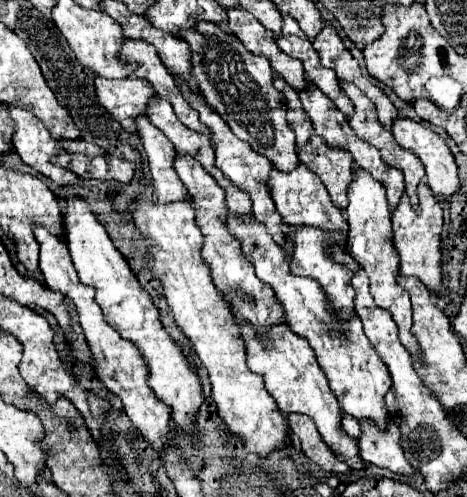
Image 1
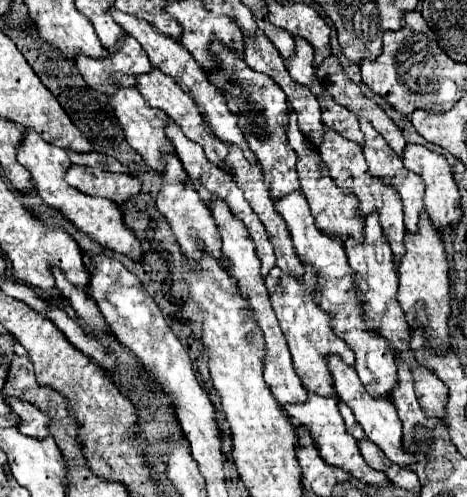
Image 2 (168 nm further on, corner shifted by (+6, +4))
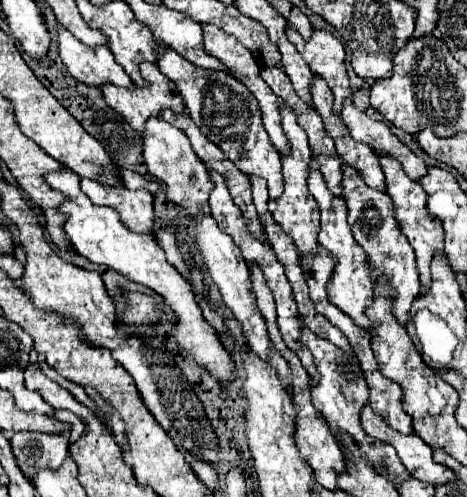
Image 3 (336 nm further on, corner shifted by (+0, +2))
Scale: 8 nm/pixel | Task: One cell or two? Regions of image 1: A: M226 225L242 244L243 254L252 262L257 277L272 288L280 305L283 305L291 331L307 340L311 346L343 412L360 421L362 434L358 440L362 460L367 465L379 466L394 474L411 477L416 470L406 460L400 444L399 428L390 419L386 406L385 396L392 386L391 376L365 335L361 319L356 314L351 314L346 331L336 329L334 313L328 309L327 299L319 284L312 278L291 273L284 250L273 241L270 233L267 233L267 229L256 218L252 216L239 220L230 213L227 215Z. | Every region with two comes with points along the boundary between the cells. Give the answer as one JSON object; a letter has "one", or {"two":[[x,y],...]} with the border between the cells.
{"A":{"two":[[391,420],[383,430],[378,428],[369,419],[362,419],[360,421]]}}

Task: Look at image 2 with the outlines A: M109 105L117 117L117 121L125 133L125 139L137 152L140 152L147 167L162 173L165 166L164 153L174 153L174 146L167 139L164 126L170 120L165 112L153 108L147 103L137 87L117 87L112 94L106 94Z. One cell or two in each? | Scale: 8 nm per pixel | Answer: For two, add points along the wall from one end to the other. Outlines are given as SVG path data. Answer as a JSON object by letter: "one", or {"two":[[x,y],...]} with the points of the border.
{"A":"one"}

